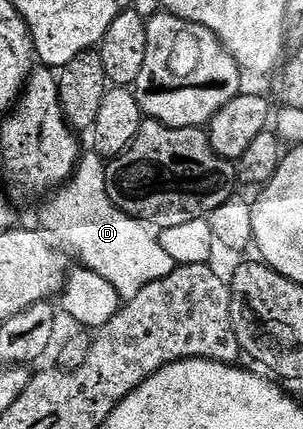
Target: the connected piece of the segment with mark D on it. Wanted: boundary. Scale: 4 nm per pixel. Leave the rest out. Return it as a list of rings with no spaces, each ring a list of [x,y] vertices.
[[[95,151],[85,152],[80,159],[79,164],[76,166],[76,170],[73,173],[73,177],[64,186],[61,186],[51,197],[50,201],[46,202],[44,207],[40,211],[40,221],[39,224],[41,228],[49,235],[52,236],[63,248],[68,247],[79,259],[79,264],[88,270],[93,271],[101,275],[114,289],[119,293],[121,300],[129,301],[134,296],[138,295],[138,292],[142,291],[144,287],[148,287],[150,283],[157,282],[158,279],[166,278],[167,275],[173,273],[173,271],[178,267],[174,259],[170,257],[168,252],[162,248],[161,243],[159,243],[157,236],[153,233],[153,230],[140,221],[139,218],[134,218],[126,212],[122,212],[120,208],[110,199],[109,192],[106,190],[106,171],[107,164],[105,158],[100,156],[99,153]]]

